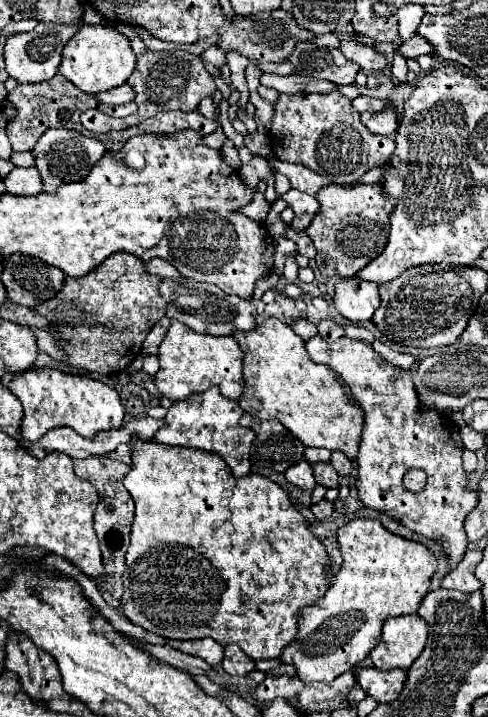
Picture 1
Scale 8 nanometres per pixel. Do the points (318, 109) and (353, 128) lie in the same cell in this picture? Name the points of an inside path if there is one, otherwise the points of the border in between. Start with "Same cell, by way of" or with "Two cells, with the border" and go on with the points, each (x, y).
Same cell, by way of (335, 121)

